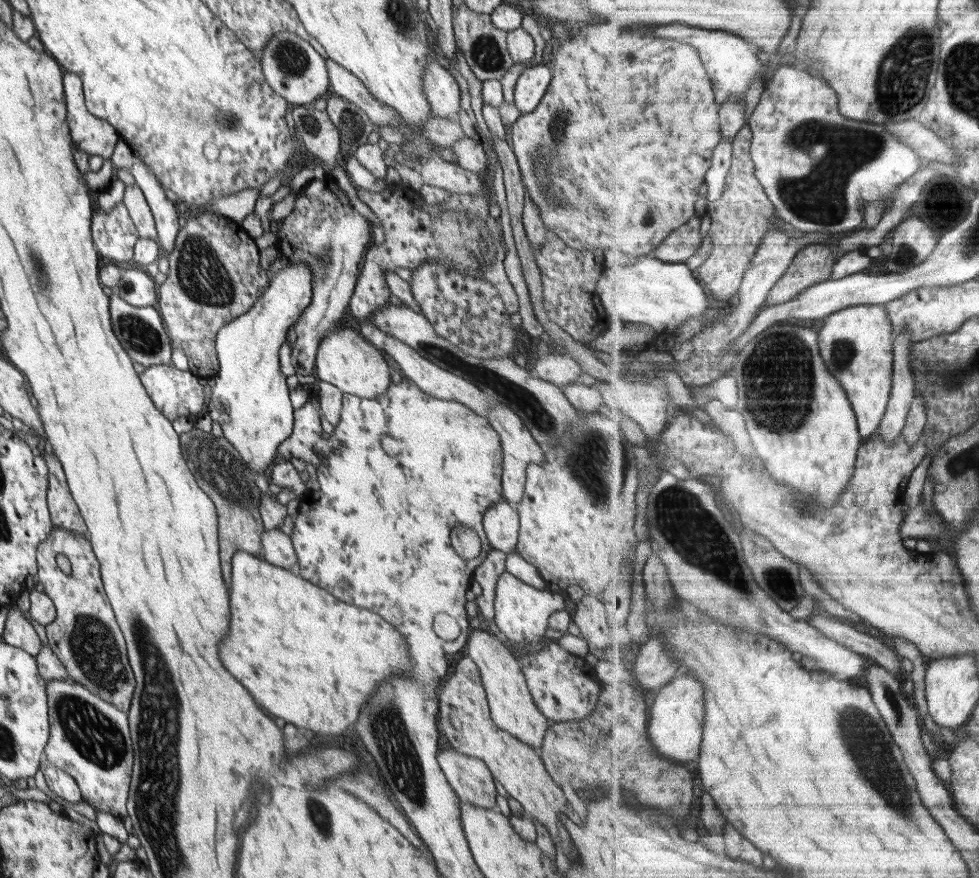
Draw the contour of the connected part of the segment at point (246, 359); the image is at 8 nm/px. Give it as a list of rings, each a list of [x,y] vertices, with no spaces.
[[[289,262],[280,272],[270,274],[264,295],[246,314],[231,320],[217,333],[215,348],[219,369],[211,388],[207,412],[218,422],[244,464],[253,471],[268,471],[277,461],[278,446],[293,431],[294,409],[287,376],[280,368],[280,347],[312,298],[312,271],[303,262]]]

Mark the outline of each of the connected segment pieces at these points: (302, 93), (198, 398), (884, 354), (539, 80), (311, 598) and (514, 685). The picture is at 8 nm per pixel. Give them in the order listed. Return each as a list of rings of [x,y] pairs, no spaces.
[[[279,32],[261,51],[260,62],[268,84],[288,103],[311,106],[319,96],[328,92],[330,79],[325,58],[297,34]]]
[[[154,365],[145,368],[139,377],[148,397],[168,420],[176,420],[181,416],[193,420],[203,414],[206,394],[204,394],[204,388],[199,382],[199,376],[194,376],[189,370],[181,371],[172,365]]]
[[[861,304],[829,316],[821,332],[823,356],[844,382],[859,413],[863,435],[869,439],[880,431],[895,391],[896,325],[885,304]]]
[[[529,63],[515,82],[515,105],[521,114],[532,112],[544,98],[552,80],[551,66]]]
[[[237,550],[232,557],[232,584],[228,586],[228,590],[228,602],[232,606],[232,622],[230,622],[230,636],[225,636],[222,644],[220,644],[222,664],[226,666],[228,672],[232,672],[248,688],[248,692],[254,696],[264,711],[274,718],[283,718],[287,723],[293,724],[300,730],[308,730],[319,738],[322,738],[324,735],[338,736],[348,732],[350,726],[356,724],[362,706],[368,702],[368,698],[372,696],[372,692],[376,690],[376,686],[380,682],[389,680],[391,676],[403,676],[403,674],[407,674],[413,668],[408,643],[404,636],[393,627],[393,624],[390,624],[380,615],[369,611],[367,608],[346,604],[336,599],[325,589],[312,584],[309,580],[304,580],[297,571],[274,566],[260,556]]]
[[[484,627],[478,630],[470,629],[465,647],[466,657],[470,657],[478,665],[494,724],[520,742],[532,748],[541,748],[546,731],[549,729],[548,717],[545,717],[536,706],[516,653],[504,640]]]

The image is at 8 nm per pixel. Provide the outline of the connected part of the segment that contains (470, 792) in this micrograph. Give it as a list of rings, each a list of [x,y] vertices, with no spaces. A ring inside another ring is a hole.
[[[450,747],[439,749],[436,758],[461,804],[497,808],[494,778],[479,758],[466,756]]]

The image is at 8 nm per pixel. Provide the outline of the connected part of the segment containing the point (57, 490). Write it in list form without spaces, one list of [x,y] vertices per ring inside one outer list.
[[[42,450],[41,453],[40,456],[44,458],[44,464],[48,466],[49,470],[47,503],[54,528],[60,527],[69,531],[82,533],[88,539],[87,524],[84,522],[78,505],[74,502],[71,495],[61,463],[54,452],[50,455]]]

